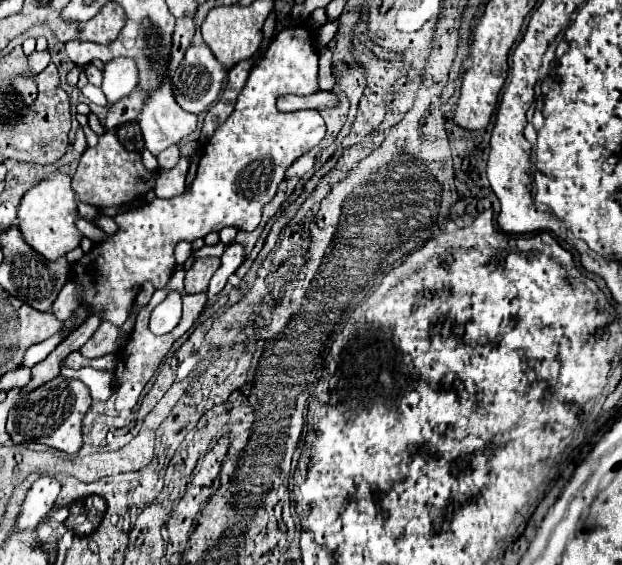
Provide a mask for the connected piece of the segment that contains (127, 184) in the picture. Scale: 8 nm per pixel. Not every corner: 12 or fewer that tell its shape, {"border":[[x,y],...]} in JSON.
{"border":[[114,133],[82,153],[72,189],[82,203],[114,207],[154,187]]}

